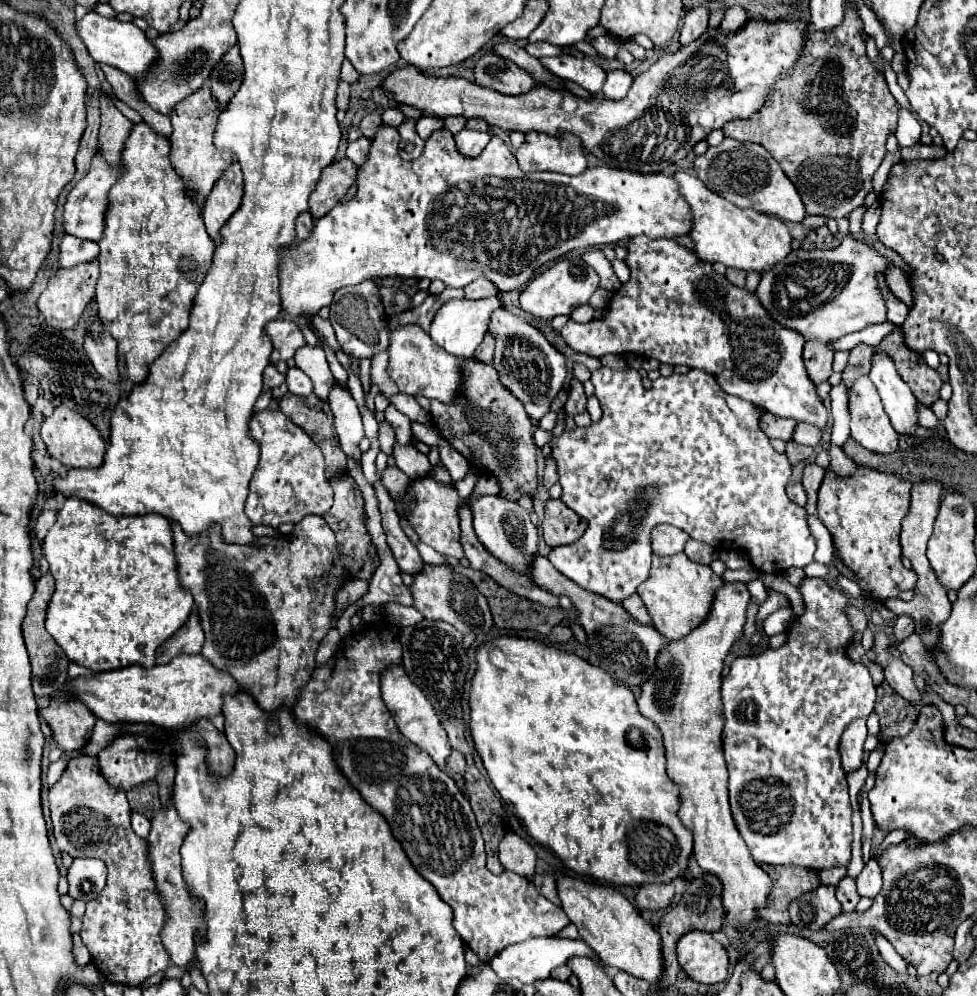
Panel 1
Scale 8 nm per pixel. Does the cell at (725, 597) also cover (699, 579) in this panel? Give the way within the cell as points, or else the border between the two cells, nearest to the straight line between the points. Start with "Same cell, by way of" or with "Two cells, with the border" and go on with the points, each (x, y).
Two cells, with the border (669, 641), (683, 638), (694, 630), (696, 626), (705, 621), (706, 616), (709, 614), (714, 594), (718, 588), (722, 587), (723, 582)

